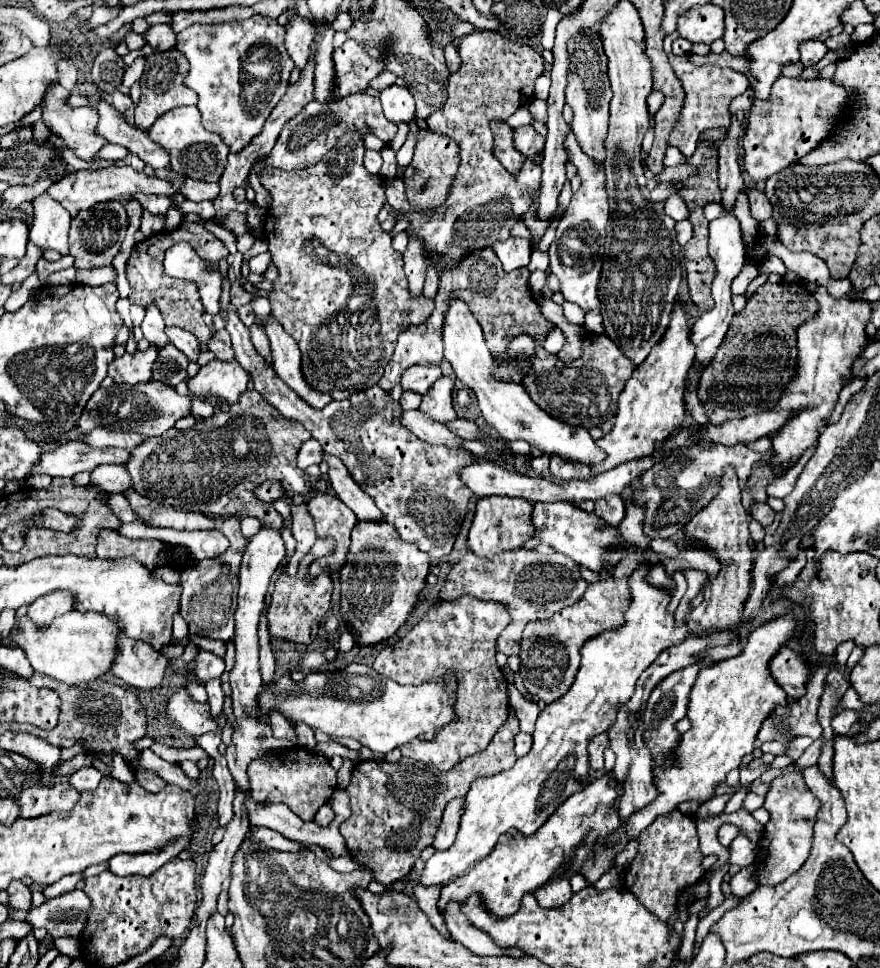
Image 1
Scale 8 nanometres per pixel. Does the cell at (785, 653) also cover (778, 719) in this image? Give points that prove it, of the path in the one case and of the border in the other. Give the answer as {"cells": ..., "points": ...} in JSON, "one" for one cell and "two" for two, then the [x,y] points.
{"cells":"two","points":[[795,700],[801,699],[801,696],[805,695],[807,684],[810,682],[810,679],[812,679],[813,666]]}

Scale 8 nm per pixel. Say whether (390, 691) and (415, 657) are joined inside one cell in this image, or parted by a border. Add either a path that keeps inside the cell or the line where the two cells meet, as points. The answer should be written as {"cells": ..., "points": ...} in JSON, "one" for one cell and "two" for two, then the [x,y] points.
{"cells":"two","points":[[372,665],[373,670],[382,677],[390,678],[393,682],[398,682],[402,685],[418,686],[426,681],[443,681],[446,675],[451,675]]}

